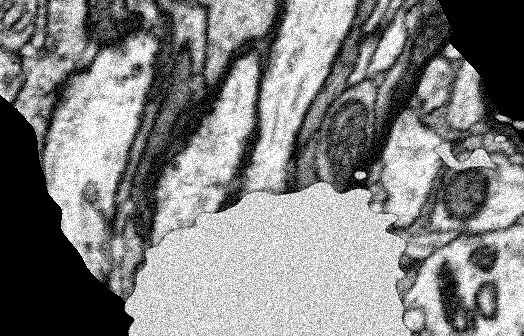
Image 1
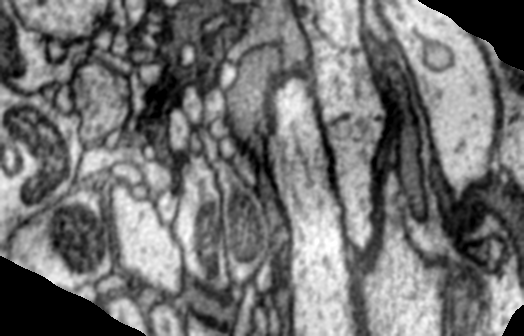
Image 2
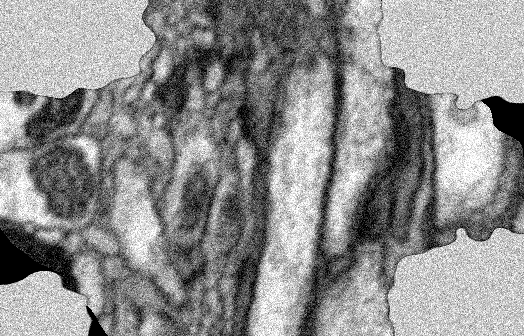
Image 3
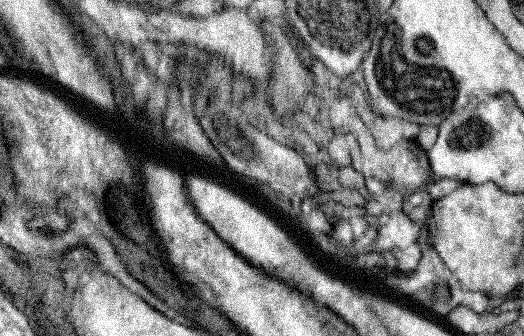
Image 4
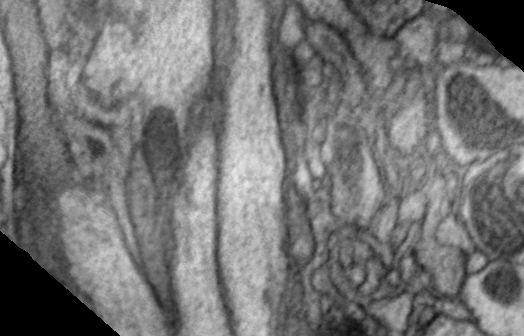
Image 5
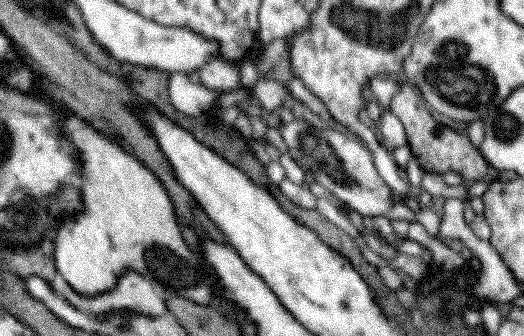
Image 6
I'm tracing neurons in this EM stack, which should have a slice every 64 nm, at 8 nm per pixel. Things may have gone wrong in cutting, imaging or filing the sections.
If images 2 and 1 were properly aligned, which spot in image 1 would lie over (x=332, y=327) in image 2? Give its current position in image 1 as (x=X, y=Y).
(x=315, y=15)

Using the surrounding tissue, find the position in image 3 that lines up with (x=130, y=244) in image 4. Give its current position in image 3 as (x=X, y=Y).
(x=397, y=187)

